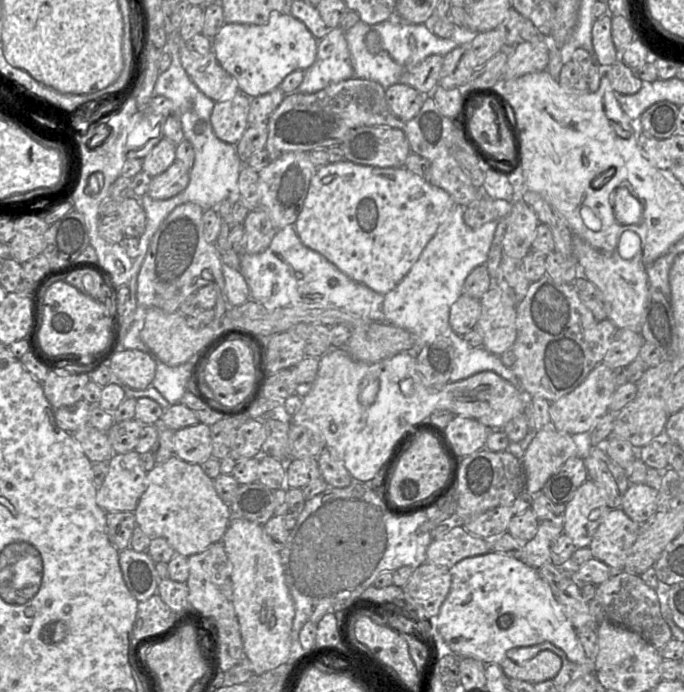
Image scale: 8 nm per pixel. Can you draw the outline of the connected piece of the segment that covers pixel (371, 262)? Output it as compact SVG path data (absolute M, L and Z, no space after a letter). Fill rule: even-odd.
M344 159L339 162L329 162L313 174L303 208L294 223L294 228L305 246L324 256L349 278L377 293L387 293L394 289L408 274L438 228L450 218L454 207L456 207L456 204L446 191L431 185L427 180L410 172L404 166L399 168L378 168L356 164Z

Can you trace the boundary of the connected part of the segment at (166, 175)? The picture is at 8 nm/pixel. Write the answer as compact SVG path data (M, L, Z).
M174 162L163 173L153 176L147 195L153 199L165 200L182 192L189 183L189 170Z

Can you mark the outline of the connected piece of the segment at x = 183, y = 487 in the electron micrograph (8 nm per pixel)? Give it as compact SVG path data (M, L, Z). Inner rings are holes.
M173 455L147 472L145 491L134 511L137 526L151 539L164 538L176 554L189 557L220 542L228 528L230 506L218 496L214 479L208 477L200 464L188 463Z

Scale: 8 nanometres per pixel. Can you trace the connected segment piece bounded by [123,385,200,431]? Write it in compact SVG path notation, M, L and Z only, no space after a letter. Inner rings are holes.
M152 385L143 390L123 387L127 397L135 399L148 397L156 401L164 409L159 422L173 431L200 423L194 411L181 403L171 405Z

